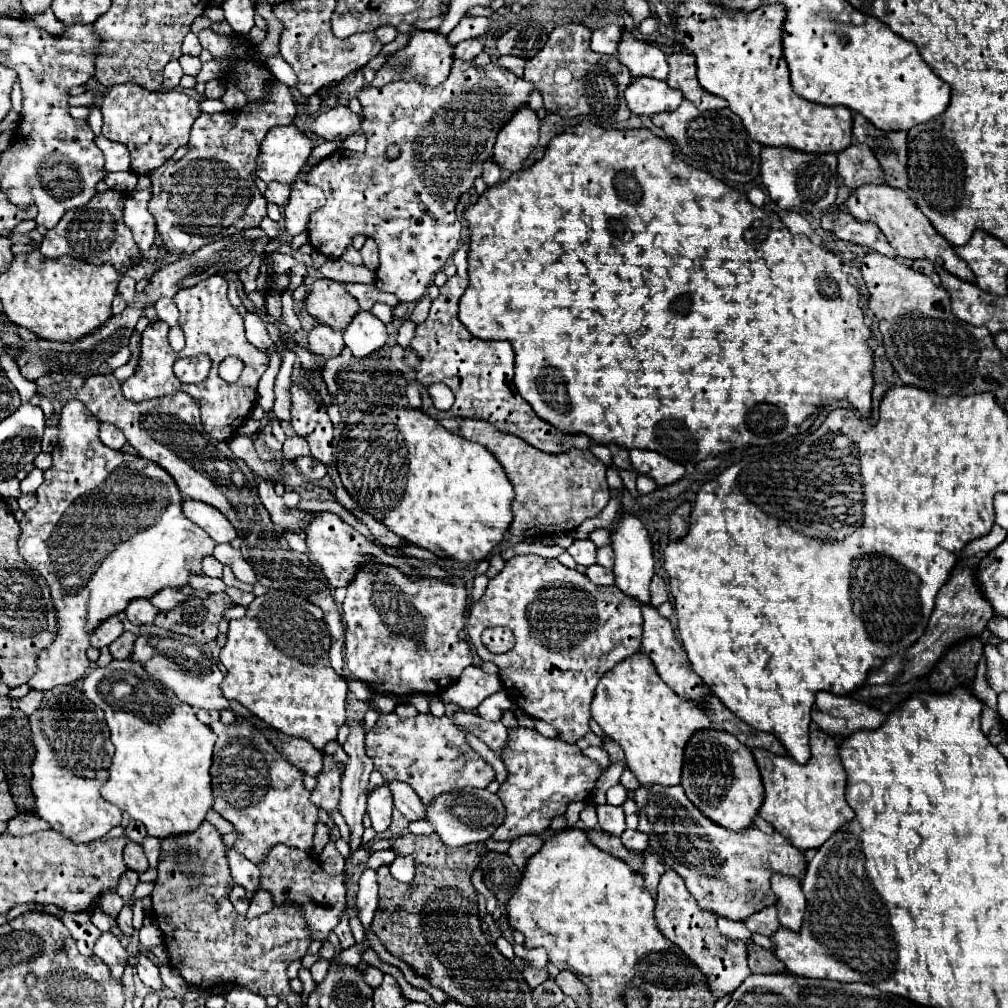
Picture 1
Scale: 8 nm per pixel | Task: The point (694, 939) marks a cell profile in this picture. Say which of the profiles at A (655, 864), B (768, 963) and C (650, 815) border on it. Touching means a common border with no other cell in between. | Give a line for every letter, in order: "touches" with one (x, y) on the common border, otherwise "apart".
A: touches (660, 880)
B: touches (747, 959)
C: touches (691, 893)

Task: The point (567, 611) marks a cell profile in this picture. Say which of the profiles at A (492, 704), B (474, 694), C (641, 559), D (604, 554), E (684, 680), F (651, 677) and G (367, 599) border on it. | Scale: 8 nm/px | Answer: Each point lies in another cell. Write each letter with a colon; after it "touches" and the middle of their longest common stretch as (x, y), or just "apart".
A: touches (508, 694)
B: touches (500, 681)
C: touches (627, 595)
D: apart
E: touches (641, 627)
F: touches (605, 674)
G: touches (465, 617)

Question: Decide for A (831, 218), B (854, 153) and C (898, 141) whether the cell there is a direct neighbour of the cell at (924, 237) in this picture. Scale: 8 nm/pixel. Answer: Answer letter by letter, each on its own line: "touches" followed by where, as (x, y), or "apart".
A: touches (875, 226)
B: touches (868, 184)
C: touches (897, 188)

